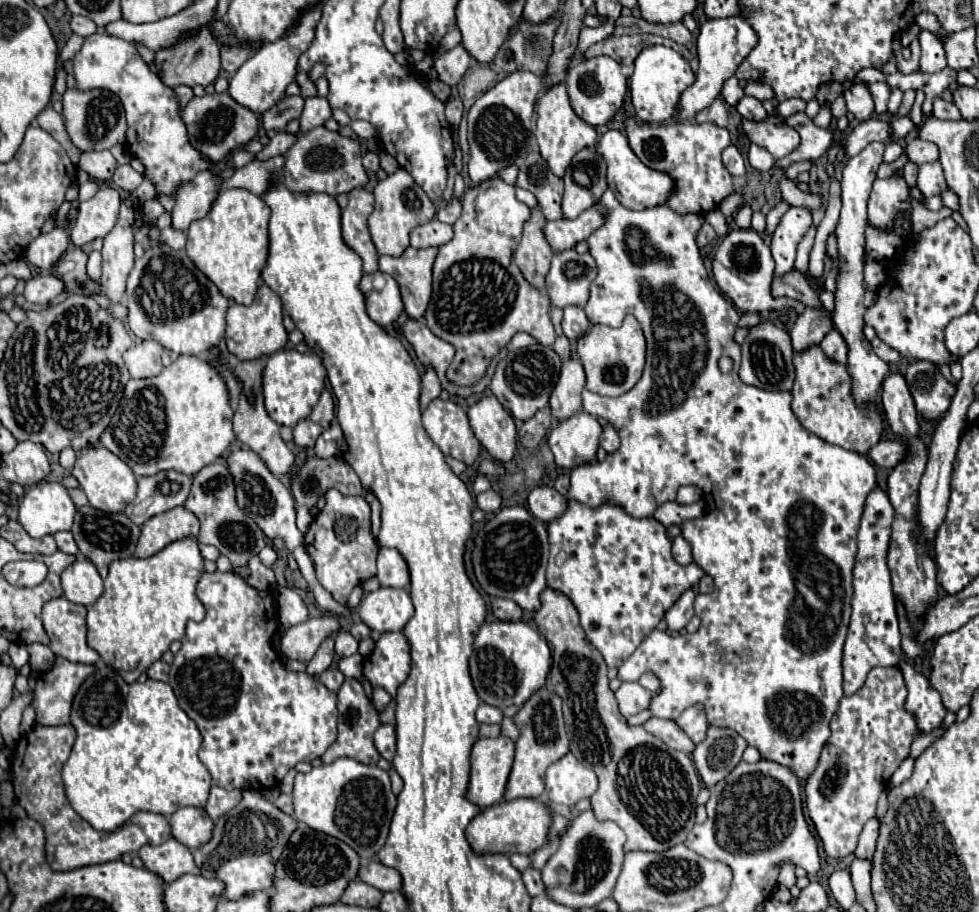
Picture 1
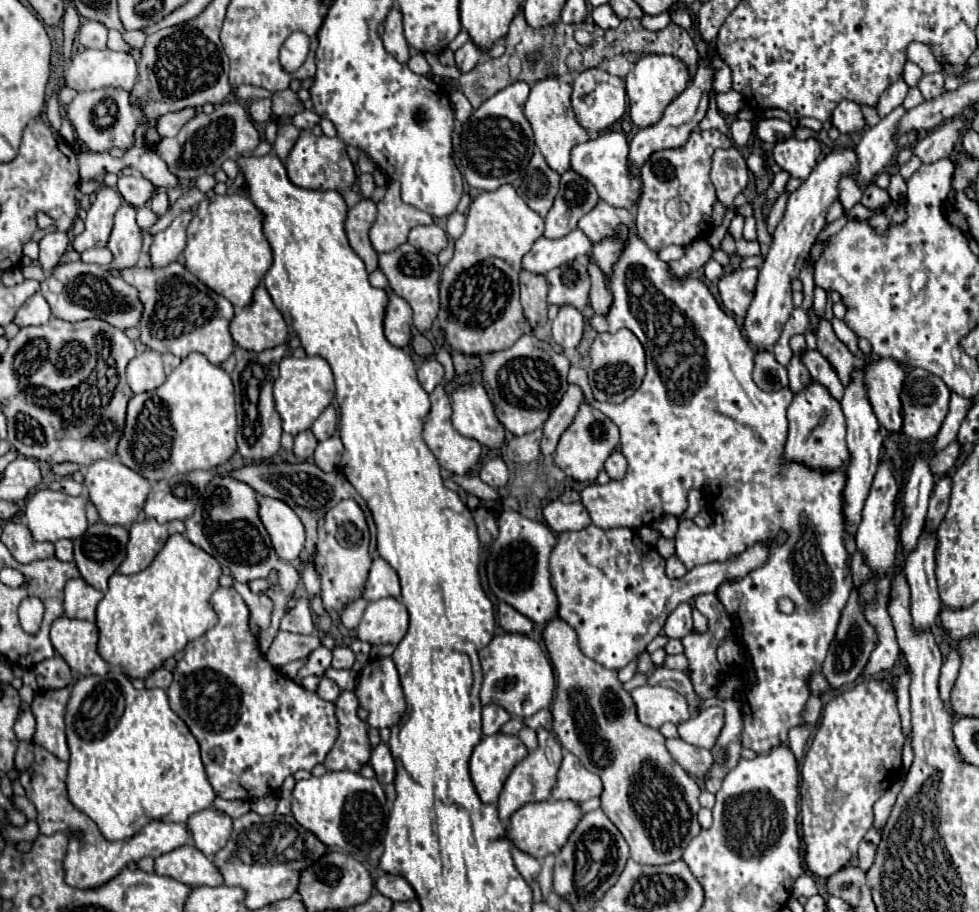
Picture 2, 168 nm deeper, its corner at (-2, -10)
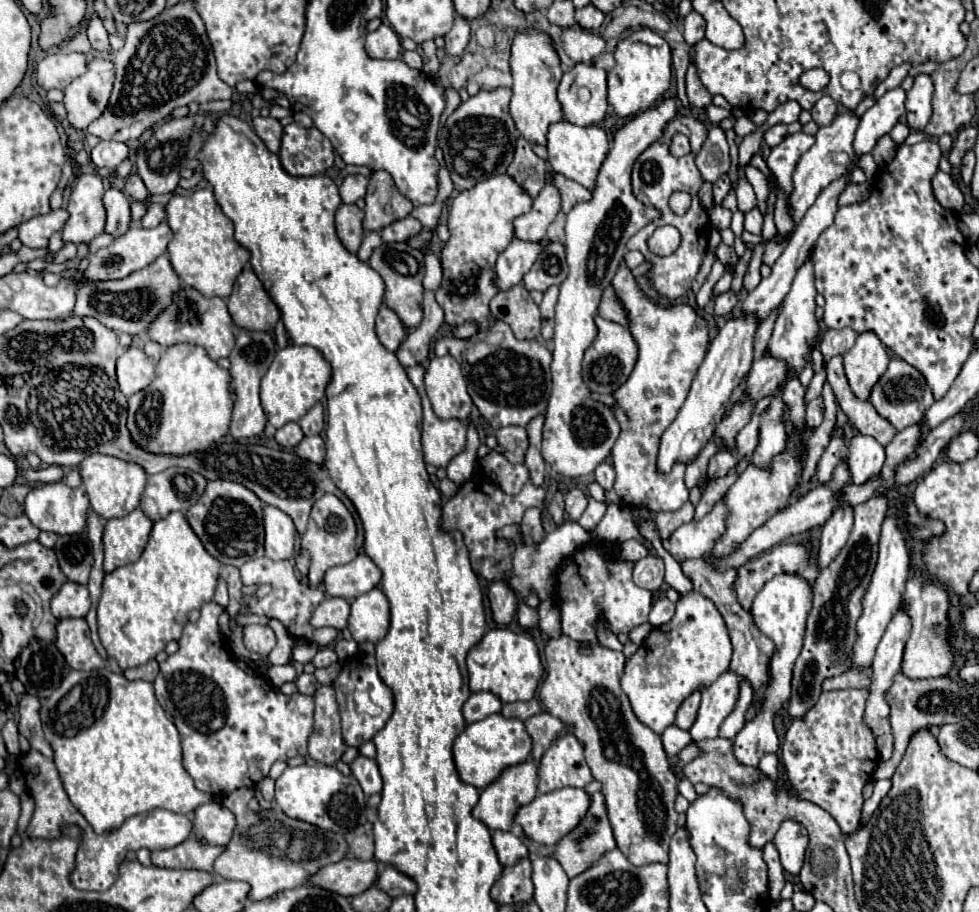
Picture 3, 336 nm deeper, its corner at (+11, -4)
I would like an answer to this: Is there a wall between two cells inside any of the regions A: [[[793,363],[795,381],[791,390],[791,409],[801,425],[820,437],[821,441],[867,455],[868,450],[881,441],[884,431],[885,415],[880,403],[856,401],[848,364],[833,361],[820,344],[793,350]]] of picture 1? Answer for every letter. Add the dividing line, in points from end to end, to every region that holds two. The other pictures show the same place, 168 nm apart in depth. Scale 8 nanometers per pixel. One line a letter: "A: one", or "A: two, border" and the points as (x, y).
A: one

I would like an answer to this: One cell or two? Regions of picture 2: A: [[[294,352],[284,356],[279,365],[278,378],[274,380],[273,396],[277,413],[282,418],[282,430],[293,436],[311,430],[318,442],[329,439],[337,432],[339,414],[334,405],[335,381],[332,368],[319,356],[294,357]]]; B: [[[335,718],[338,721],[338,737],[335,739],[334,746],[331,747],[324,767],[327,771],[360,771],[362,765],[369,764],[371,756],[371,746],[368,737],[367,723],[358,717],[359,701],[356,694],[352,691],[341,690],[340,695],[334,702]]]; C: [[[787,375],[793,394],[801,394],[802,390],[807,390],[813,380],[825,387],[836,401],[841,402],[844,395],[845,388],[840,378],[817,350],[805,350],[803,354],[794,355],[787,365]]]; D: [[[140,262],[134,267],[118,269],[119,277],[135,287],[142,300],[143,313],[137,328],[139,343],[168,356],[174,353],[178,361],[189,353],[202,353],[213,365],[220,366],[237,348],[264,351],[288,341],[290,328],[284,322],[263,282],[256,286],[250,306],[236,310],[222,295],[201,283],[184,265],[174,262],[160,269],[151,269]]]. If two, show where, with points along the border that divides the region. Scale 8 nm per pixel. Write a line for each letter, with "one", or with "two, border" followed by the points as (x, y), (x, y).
A: two, border (333, 404), (331, 403), (313, 421), (311, 429)
B: one
C: two, border (801, 354), (799, 360), (809, 373), (811, 379)
D: two, border (236, 310), (231, 318), (228, 330), (237, 347)

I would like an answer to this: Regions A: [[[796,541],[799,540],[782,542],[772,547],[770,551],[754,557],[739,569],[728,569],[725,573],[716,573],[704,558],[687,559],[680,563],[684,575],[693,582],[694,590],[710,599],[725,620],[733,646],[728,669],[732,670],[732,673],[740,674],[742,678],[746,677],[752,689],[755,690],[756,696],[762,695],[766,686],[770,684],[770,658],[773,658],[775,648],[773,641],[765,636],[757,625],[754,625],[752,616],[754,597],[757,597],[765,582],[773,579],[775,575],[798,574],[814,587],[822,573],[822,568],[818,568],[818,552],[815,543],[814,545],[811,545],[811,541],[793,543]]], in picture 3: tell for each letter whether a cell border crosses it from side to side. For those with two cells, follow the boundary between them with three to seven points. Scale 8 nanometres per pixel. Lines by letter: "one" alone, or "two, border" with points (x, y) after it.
A: two, border (736, 570), (735, 579), (731, 585), (732, 591), (736, 596), (736, 600), (751, 614)

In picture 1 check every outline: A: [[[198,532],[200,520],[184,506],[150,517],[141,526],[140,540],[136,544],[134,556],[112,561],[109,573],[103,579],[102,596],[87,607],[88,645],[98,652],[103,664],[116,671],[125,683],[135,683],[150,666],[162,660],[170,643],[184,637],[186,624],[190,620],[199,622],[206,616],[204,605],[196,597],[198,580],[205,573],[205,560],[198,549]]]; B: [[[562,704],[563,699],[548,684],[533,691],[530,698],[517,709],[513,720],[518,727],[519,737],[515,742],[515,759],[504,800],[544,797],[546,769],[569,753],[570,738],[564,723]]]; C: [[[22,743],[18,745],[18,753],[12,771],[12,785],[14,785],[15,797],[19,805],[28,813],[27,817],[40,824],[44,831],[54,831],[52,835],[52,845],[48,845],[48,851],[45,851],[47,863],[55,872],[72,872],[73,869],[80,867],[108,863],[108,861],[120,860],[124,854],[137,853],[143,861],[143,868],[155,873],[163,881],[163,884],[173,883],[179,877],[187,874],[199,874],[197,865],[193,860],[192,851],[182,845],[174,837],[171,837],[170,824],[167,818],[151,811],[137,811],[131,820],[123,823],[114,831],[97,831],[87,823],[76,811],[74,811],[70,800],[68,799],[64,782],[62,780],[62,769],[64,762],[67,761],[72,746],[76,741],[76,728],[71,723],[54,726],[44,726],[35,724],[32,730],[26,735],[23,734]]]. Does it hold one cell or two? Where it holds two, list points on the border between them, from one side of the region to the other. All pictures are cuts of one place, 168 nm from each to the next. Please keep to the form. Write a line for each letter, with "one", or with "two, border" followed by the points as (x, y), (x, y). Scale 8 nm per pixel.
A: two, border (196, 539), (187, 536), (174, 540), (151, 556), (134, 556)
B: one
C: two, border (170, 838), (159, 844), (144, 844), (137, 852)

